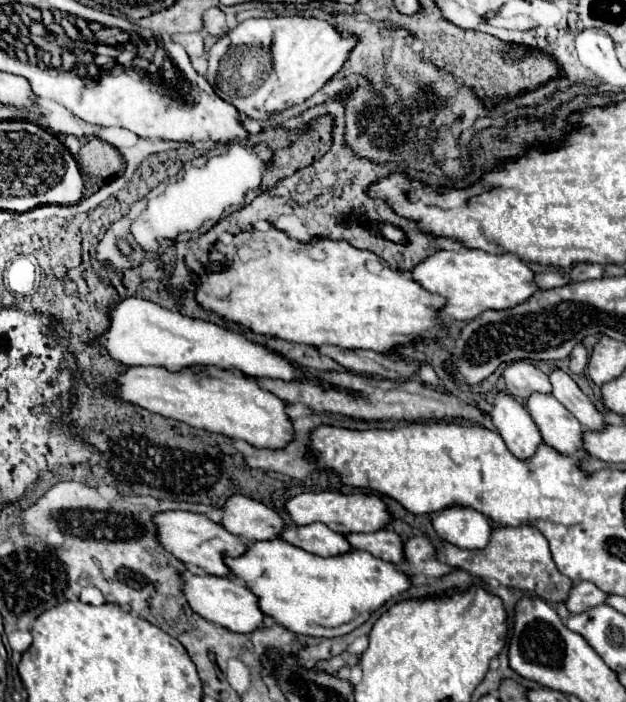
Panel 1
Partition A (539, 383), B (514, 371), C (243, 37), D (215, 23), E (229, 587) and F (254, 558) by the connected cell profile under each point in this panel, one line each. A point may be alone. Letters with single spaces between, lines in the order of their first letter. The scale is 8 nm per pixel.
A B
C
D
E
F

